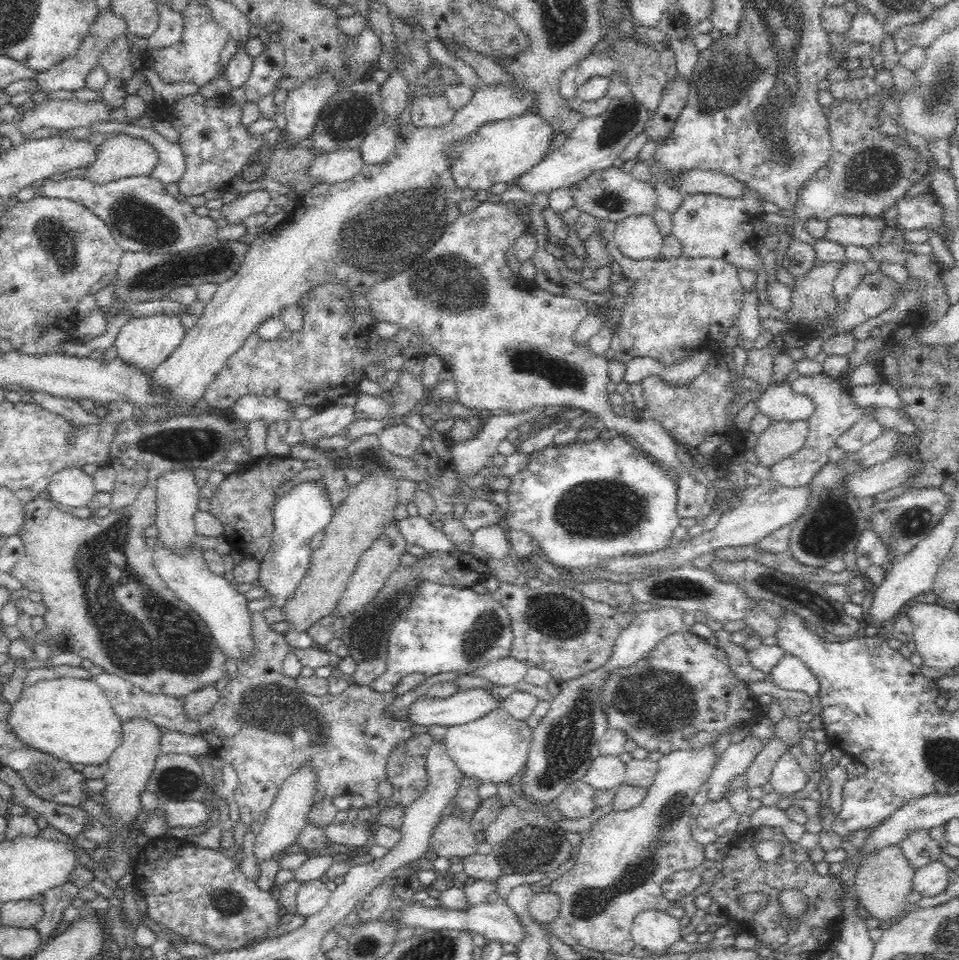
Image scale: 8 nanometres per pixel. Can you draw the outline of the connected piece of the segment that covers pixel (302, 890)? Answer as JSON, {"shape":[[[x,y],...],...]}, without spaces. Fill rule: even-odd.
{"shape":[[[326,879],[309,880],[301,883],[296,896],[296,915],[309,917],[320,912],[328,904],[331,891],[326,887]]]}

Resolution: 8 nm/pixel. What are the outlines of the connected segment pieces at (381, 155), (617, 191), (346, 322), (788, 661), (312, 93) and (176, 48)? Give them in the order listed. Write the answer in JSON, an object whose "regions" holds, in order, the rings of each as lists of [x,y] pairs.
{"regions":[[[[387,121],[382,122],[376,130],[372,130],[358,148],[363,164],[375,164],[379,166],[388,160],[388,156],[394,152],[398,135],[389,129]]],[[[610,167],[592,172],[577,183],[576,190],[571,192],[574,207],[580,212],[590,214],[596,219],[610,220],[616,224],[630,216],[652,215],[658,208],[658,195],[656,188],[650,181],[640,181],[632,177],[631,173],[626,173],[620,167]]],[[[326,283],[314,286],[306,294],[302,294],[298,304],[302,305],[302,309],[304,309],[302,330],[290,336],[288,340],[278,338],[264,341],[256,333],[251,335],[242,344],[242,347],[228,358],[224,368],[216,373],[214,380],[208,383],[203,394],[204,401],[215,408],[232,408],[242,396],[250,394],[261,397],[278,397],[293,405],[304,406],[306,404],[306,406],[322,409],[332,405],[340,396],[356,392],[359,394],[359,399],[353,409],[366,414],[366,418],[370,420],[388,418],[388,414],[390,414],[388,402],[380,397],[359,392],[359,383],[366,378],[364,366],[371,363],[372,359],[376,361],[375,364],[382,365],[389,356],[401,354],[400,345],[395,341],[396,336],[382,339],[376,330],[365,328],[362,330],[362,327],[354,323],[349,308],[354,306],[355,302],[353,302],[351,290],[348,290],[343,284]]],[[[784,652],[782,662],[770,672],[772,682],[784,690],[804,692],[812,698],[820,694],[819,681],[807,666],[796,656]]],[[[324,70],[320,76],[306,78],[300,86],[288,92],[282,107],[287,120],[285,133],[289,144],[296,146],[309,142],[323,106],[333,94],[342,90],[340,83],[329,74],[329,70]]],[[[190,1],[180,14],[184,19],[182,38],[168,48],[149,50],[150,60],[152,60],[150,69],[155,70],[168,87],[176,82],[194,82],[200,88],[212,82],[214,76],[219,74],[220,56],[224,45],[228,42],[229,34],[222,25],[215,22],[207,8],[203,8],[196,2]]]]}

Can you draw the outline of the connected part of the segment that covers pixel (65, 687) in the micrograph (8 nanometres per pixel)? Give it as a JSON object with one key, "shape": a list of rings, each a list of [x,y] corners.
{"shape":[[[70,676],[54,680],[42,680],[32,686],[24,686],[18,702],[11,705],[8,725],[16,737],[29,748],[48,754],[72,766],[104,765],[122,743],[123,723],[118,719],[106,694],[95,680],[78,679]]]}

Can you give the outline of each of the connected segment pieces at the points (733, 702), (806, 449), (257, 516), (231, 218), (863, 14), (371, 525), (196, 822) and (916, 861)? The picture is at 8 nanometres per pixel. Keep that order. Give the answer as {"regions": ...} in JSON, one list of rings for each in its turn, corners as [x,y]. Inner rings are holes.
{"regions":[[[[686,630],[664,637],[638,663],[612,673],[604,682],[602,709],[606,713],[608,729],[622,730],[638,747],[648,753],[658,751],[664,757],[675,751],[715,745],[723,732],[731,735],[735,729],[756,725],[766,716],[767,707],[761,706],[757,698],[750,695],[748,687],[730,669],[724,650]]],[[[823,373],[814,376],[800,376],[798,380],[790,383],[792,390],[798,394],[812,399],[815,406],[815,412],[811,414],[807,421],[809,432],[804,442],[804,446],[770,467],[772,479],[781,486],[789,488],[808,487],[817,474],[818,470],[828,461],[828,452],[835,445],[837,438],[850,430],[860,418],[864,416],[866,407],[861,407],[852,399],[850,391],[846,391],[838,383],[838,380]]],[[[272,455],[264,458],[264,468],[243,470],[239,474],[229,474],[226,479],[215,488],[209,501],[209,512],[222,525],[222,535],[230,548],[241,552],[244,556],[256,558],[262,562],[264,554],[270,550],[273,536],[273,508],[277,498],[282,494],[280,486],[289,486],[290,480],[298,479],[305,461],[300,459],[278,458]]],[[[255,190],[236,195],[226,200],[221,208],[222,218],[226,219],[229,225],[243,223],[252,214],[264,213],[272,200],[273,197],[268,190]]],[[[852,8],[852,22],[845,32],[847,40],[852,44],[871,44],[873,46],[870,56],[873,66],[882,67],[880,44],[882,44],[885,30],[882,23],[866,8]]],[[[380,470],[366,472],[360,484],[350,487],[346,500],[334,509],[332,520],[324,530],[322,544],[311,552],[306,574],[281,607],[284,611],[284,622],[288,622],[289,628],[306,633],[320,618],[332,615],[359,558],[380,536],[384,525],[394,520],[394,507],[398,503],[396,482],[398,479],[386,476],[385,470]]],[[[202,801],[167,802],[162,806],[168,828],[199,828],[211,817]]],[[[914,830],[899,842],[902,853],[914,870],[940,858],[942,843],[932,840],[931,830]]]]}

